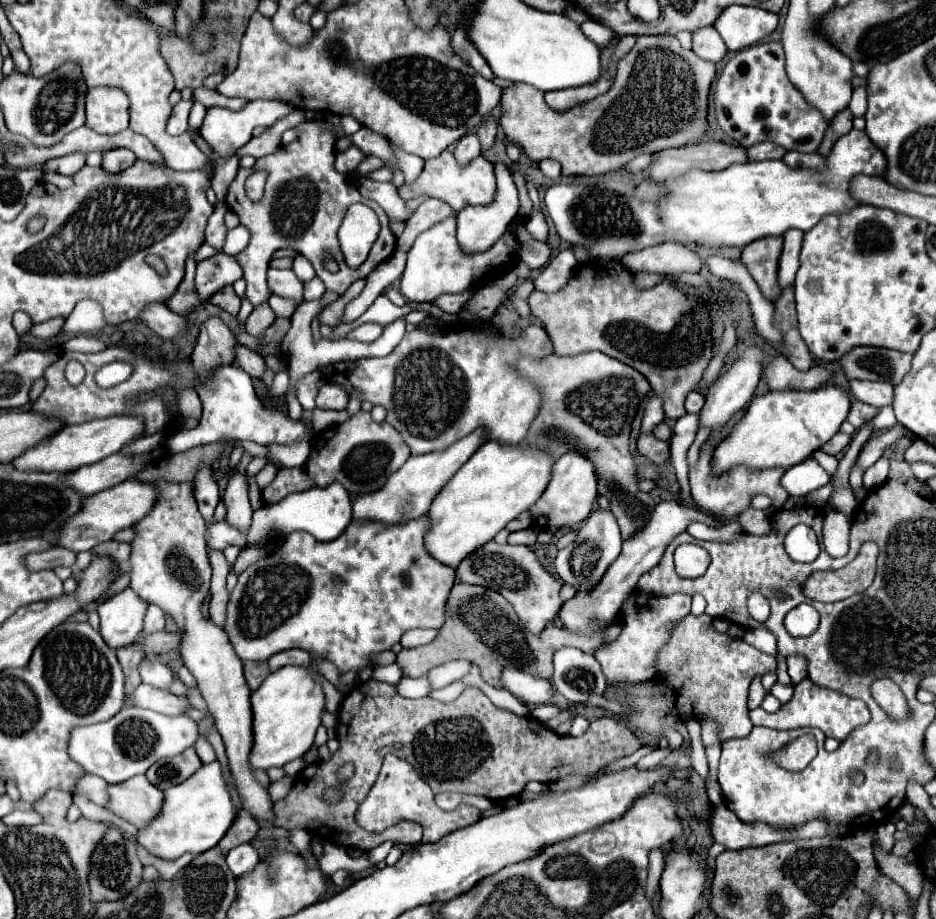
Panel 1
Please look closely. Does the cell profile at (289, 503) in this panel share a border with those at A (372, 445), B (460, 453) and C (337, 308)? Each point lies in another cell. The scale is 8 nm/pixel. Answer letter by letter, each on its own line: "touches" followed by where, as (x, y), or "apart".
A: touches (338, 483)
B: touches (351, 508)
C: apart

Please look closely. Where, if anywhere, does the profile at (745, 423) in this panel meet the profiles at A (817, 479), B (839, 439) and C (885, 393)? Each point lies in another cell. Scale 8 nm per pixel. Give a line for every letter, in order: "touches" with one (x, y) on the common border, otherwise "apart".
A: touches (797, 463)
B: touches (830, 438)
C: touches (850, 394)

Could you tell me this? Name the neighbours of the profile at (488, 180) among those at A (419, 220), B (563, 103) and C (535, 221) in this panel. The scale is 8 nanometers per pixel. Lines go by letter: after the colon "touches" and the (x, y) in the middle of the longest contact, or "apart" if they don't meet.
A: touches (444, 201)
B: apart
C: apart

